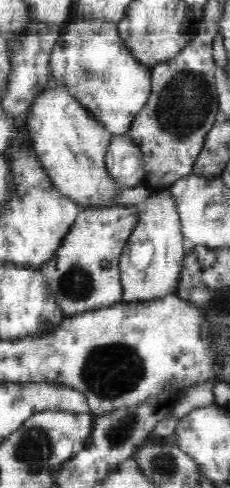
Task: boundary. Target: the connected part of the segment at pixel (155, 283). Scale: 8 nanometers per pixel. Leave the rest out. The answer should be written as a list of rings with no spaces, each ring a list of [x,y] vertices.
[[[170,188],[149,190],[148,199],[144,199],[138,207],[138,223],[132,229],[132,235],[125,244],[125,256],[119,263],[120,282],[124,293],[121,301],[141,301],[158,299],[158,297],[174,293],[178,290],[182,259],[186,250],[183,248],[183,231],[181,230],[178,207]]]

